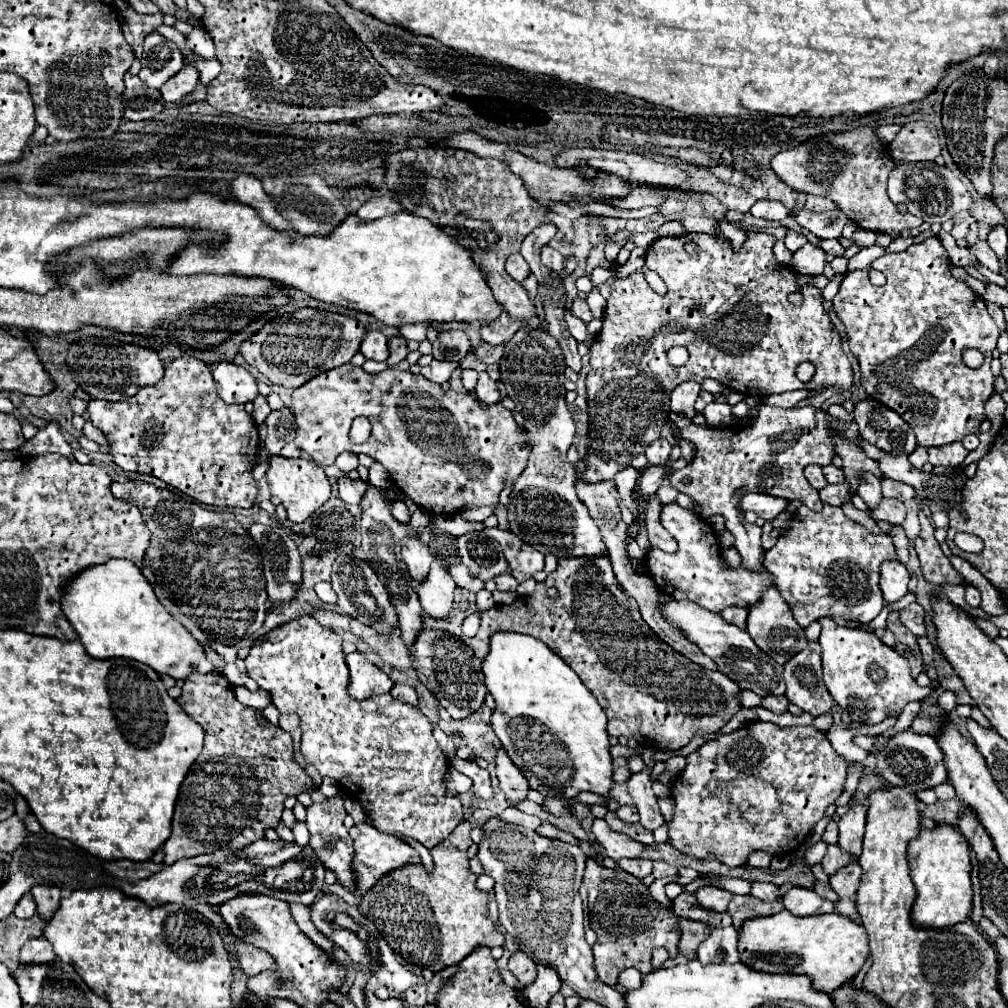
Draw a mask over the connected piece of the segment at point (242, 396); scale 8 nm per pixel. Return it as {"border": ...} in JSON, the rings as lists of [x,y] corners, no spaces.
{"border":[[[221,360],[213,364],[211,374],[217,384],[217,394],[227,404],[245,404],[255,400],[255,396],[259,394],[257,380],[243,366]]]}

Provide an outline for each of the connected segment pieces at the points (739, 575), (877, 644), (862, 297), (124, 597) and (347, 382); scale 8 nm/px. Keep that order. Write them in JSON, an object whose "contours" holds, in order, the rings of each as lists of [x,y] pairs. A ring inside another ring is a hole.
{"contours":[[[[665,504],[661,510],[663,528],[677,540],[679,548],[675,554],[665,554],[651,550],[647,554],[647,566],[651,578],[657,582],[663,594],[669,594],[675,600],[693,600],[711,612],[721,612],[733,604],[753,606],[759,600],[761,590],[773,584],[769,572],[753,574],[745,568],[723,568],[719,562],[719,542],[713,528],[695,512],[673,504]]],[[[821,618],[819,624],[821,624],[819,644],[821,644],[821,656],[823,656],[823,682],[829,694],[833,696],[833,700],[839,706],[843,706],[853,720],[859,720],[863,724],[877,724],[887,716],[901,714],[901,710],[909,702],[923,700],[933,690],[931,684],[927,687],[917,686],[915,680],[911,678],[911,668],[907,658],[901,656],[895,648],[889,648],[887,644],[883,644],[873,632],[867,632],[861,628],[843,628],[843,626],[837,626],[831,618]]],[[[933,236],[903,252],[877,258],[871,268],[885,274],[887,282],[883,286],[873,286],[867,270],[853,270],[843,278],[841,288],[833,298],[835,310],[847,328],[851,352],[859,360],[861,380],[867,394],[905,418],[913,428],[919,446],[943,446],[963,440],[967,434],[975,434],[985,420],[985,402],[993,394],[995,376],[989,364],[999,338],[999,328],[987,314],[985,300],[967,284],[951,276],[949,256],[939,238]],[[967,348],[983,352],[985,362],[981,368],[971,370],[963,364],[963,350]]],[[[113,558],[105,564],[95,564],[95,566],[81,570],[77,576],[73,576],[69,580],[69,584],[65,584],[61,588],[61,608],[63,608],[63,614],[67,616],[67,620],[71,622],[71,626],[75,628],[79,642],[85,646],[85,650],[93,658],[105,660],[105,658],[117,656],[117,658],[137,660],[137,662],[151,666],[157,674],[169,674],[175,680],[183,680],[189,674],[193,674],[195,670],[199,670],[199,674],[207,674],[213,670],[213,666],[207,662],[207,658],[203,654],[201,644],[183,628],[183,624],[179,624],[161,606],[161,602],[157,600],[147,578],[129,560]]],[[[353,364],[327,370],[293,392],[291,410],[297,420],[295,444],[319,466],[331,466],[343,450],[367,454],[387,468],[391,482],[407,498],[411,498],[417,506],[433,516],[439,516],[443,512],[455,514],[465,506],[495,506],[505,482],[515,482],[527,464],[527,438],[523,432],[517,432],[513,414],[501,402],[485,410],[469,392],[457,394],[453,390],[443,390],[423,374],[417,376],[409,370],[401,372],[397,368],[387,368],[375,376]],[[357,416],[369,418],[373,426],[371,438],[361,446],[351,444],[347,438],[351,420]]]]}

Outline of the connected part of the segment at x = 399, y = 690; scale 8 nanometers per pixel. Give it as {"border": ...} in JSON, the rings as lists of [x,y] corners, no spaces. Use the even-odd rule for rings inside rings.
{"border":[[[394,684],[391,694],[393,694],[397,700],[403,700],[403,702],[407,702],[407,704],[411,704],[411,706],[417,706],[417,694],[415,694],[415,689],[407,684]]]}

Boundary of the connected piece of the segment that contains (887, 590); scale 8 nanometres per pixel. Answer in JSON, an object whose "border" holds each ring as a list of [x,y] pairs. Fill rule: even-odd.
{"border":[[[887,560],[881,564],[881,592],[885,602],[895,602],[907,594],[909,572],[899,560]]]}

